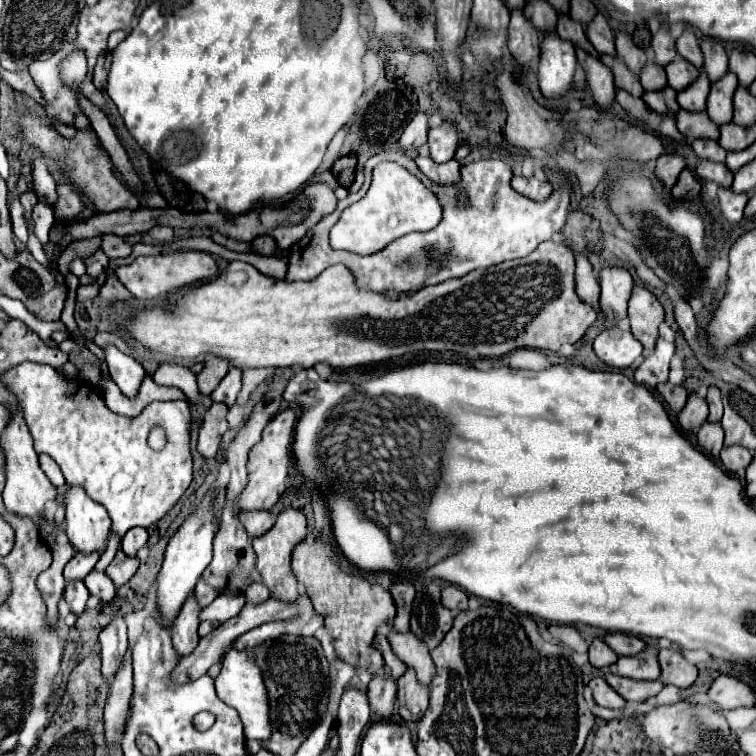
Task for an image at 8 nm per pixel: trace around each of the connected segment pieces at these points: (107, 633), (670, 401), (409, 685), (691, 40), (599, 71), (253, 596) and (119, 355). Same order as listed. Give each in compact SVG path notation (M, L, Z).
M116 616L102 632L100 632L100 644L102 644L102 674L106 680L112 680L114 672L122 664L122 656L128 650L128 638L126 638L126 622L124 616Z
M664 382L664 384L658 384L656 390L660 392L660 396L666 400L666 404L674 410L674 412L680 412L686 404L686 398L688 398L688 392L684 386L676 386L676 384L670 384L670 382Z
M408 668L400 678L398 678L398 706L400 706L400 716L404 720L416 722L424 710L428 708L428 694L430 688L420 684L416 678L416 672Z
M686 26L682 36L676 40L676 48L678 48L678 54L684 60L692 62L696 68L702 66L704 56L702 56L702 50L700 50L700 40L696 38L696 34L694 34L694 30L690 26Z
M576 48L576 54L578 54L578 62L582 64L582 68L586 72L586 80L594 94L596 104L602 108L610 106L614 102L614 92L616 92L614 76L612 76L610 68L606 64L602 64L598 58L590 56L588 52L582 52L580 48Z
M254 570L254 582L250 584L250 588L246 590L244 596L246 596L248 602L264 602L264 600L270 598L270 592L268 592L268 588L262 584L258 570Z
M108 344L104 348L104 358L106 358L106 364L108 364L108 372L110 372L112 380L118 384L118 388L126 396L134 398L142 378L146 376L142 364L136 362L134 358L130 358L130 356L126 356L124 352L120 352L114 344Z

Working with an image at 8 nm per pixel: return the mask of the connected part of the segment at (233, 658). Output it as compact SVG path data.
M230 650L226 652L224 660L222 660L222 670L214 680L216 684L216 692L218 698L222 702L226 702L228 706L236 708L240 714L240 720L244 724L244 734L256 740L268 740L270 736L270 716L268 716L268 696L266 696L266 688L264 688L264 680L262 680L262 672L260 668L256 668L256 664L252 662L252 656L248 650Z

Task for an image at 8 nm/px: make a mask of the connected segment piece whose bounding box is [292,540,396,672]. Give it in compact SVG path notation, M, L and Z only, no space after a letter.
M302 540L292 552L292 570L304 584L314 610L326 618L326 626L332 630L334 648L340 660L352 666L368 666L370 672L378 672L382 666L382 654L372 646L378 622L388 622L396 616L396 606L390 592L368 574L352 572L338 560L330 544L314 540Z

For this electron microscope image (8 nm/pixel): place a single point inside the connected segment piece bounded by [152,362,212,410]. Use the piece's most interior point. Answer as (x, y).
(169, 374)

